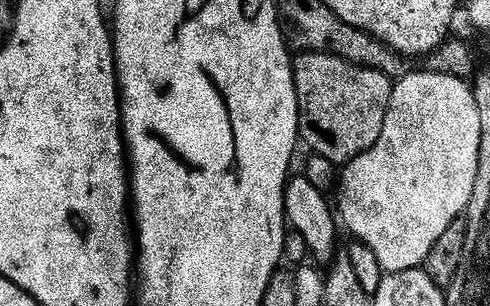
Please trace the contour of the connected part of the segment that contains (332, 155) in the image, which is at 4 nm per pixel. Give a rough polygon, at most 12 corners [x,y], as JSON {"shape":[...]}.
{"shape":[[295,56],[300,137],[353,163],[382,137],[393,80]]}

